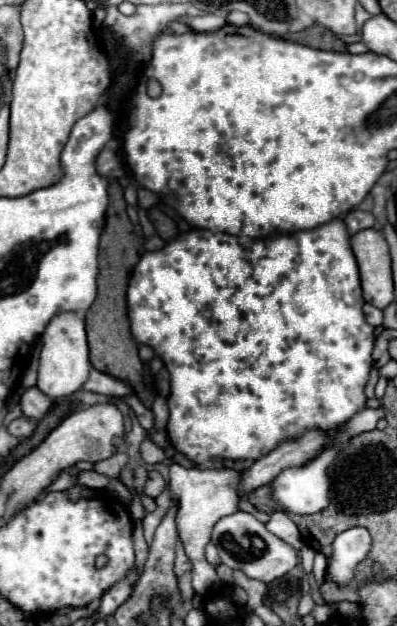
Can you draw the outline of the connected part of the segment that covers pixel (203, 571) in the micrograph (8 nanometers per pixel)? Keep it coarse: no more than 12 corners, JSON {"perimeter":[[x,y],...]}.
{"perimeter":[[171,466],[177,532],[193,588],[221,584],[205,558],[215,522],[237,512],[241,472]]}

